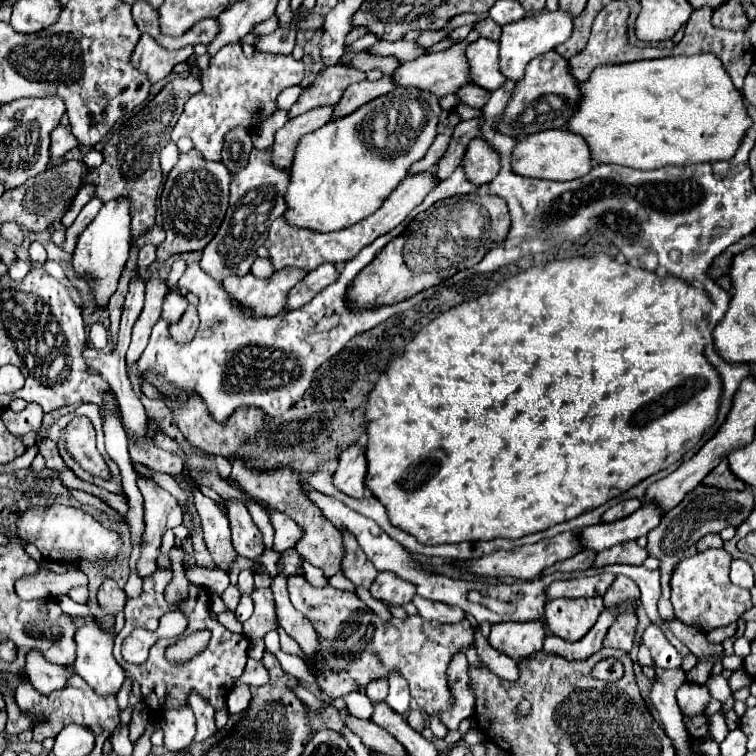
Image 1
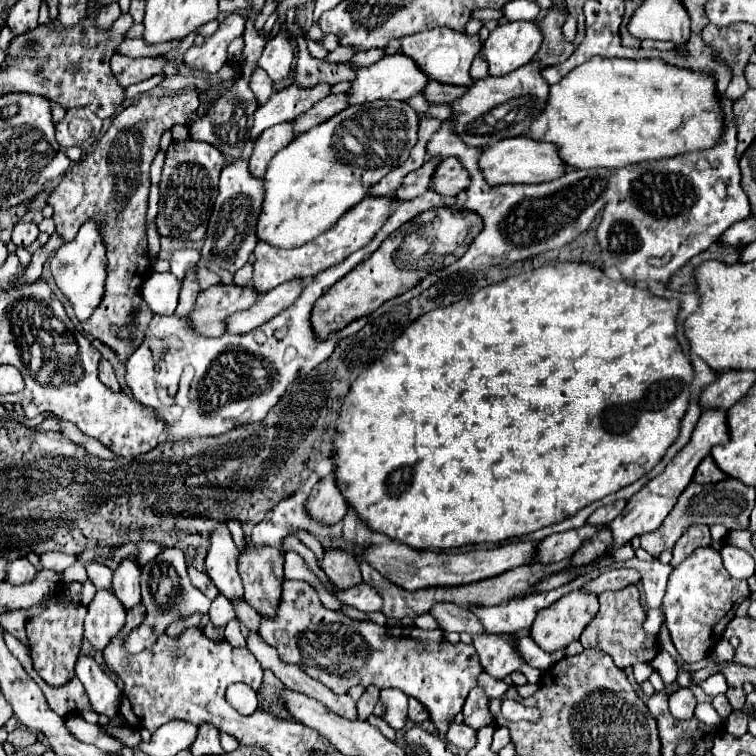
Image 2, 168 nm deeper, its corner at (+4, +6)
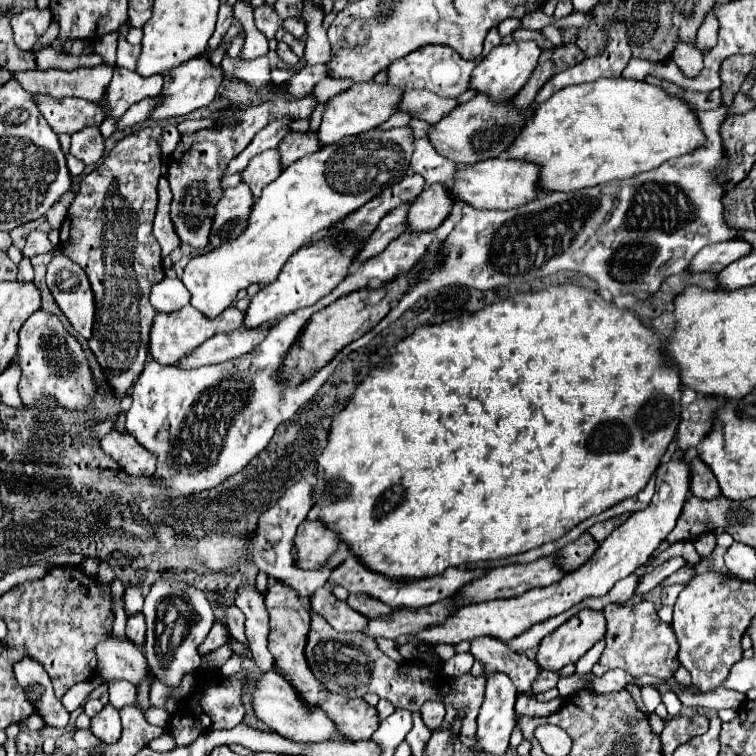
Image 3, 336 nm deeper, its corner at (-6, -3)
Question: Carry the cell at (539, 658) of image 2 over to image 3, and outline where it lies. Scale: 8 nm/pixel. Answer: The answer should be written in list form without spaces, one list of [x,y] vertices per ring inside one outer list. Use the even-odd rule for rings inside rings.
[[[476,637],[470,641],[470,653],[474,655],[474,659],[482,661],[486,665],[486,673],[490,671],[502,671],[506,675],[510,675],[510,679],[514,681],[514,685],[518,687],[518,691],[530,691],[532,681],[538,677],[540,673],[540,665],[526,657],[526,655],[518,655],[516,651],[512,651],[504,641],[496,639],[496,637]]]

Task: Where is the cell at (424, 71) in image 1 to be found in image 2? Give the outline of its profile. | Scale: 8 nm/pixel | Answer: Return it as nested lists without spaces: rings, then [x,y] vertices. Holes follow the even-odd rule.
[[[394,54],[394,56],[384,56],[382,60],[378,60],[376,64],[368,66],[368,68],[360,68],[356,72],[356,78],[352,80],[352,86],[346,92],[346,96],[348,96],[350,106],[368,104],[374,100],[408,100],[410,96],[420,94],[424,90],[426,82],[428,82],[428,78],[416,66],[416,62],[412,62],[404,54]]]

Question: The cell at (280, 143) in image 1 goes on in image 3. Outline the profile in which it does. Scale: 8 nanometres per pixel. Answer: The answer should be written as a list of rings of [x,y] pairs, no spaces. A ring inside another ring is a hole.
[[[268,149],[250,161],[250,165],[242,171],[242,179],[244,183],[250,185],[254,197],[258,199],[262,189],[268,183],[272,183],[280,173],[282,173],[282,163],[280,163],[278,149]]]

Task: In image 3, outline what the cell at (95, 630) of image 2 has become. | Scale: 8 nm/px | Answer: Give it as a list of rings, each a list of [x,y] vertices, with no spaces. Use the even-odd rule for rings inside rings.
[[[108,635],[96,645],[98,675],[102,679],[128,679],[130,683],[140,683],[146,677],[146,657],[128,639]]]

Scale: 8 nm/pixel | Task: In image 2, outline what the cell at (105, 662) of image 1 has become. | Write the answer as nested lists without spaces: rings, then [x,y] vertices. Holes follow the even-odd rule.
[[[80,656],[76,662],[76,678],[84,684],[90,706],[96,714],[114,718],[120,706],[120,690],[114,680],[90,656]]]

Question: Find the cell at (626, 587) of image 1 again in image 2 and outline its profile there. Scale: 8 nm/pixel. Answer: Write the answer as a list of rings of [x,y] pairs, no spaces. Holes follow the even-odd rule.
[[[628,586],[618,592],[604,592],[598,598],[600,598],[600,612],[588,624],[588,630],[584,630],[584,634],[580,636],[582,646],[608,654],[614,660],[614,664],[622,670],[634,666],[636,662],[652,662],[660,652],[660,648],[650,648],[656,642],[656,638],[648,638],[648,634],[644,634],[642,624],[644,624],[646,612],[640,604],[638,588]]]

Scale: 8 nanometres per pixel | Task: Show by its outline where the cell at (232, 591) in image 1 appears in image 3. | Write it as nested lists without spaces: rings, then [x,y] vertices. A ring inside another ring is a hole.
[[[216,621],[216,623],[214,623],[214,627],[210,629],[208,637],[204,639],[204,643],[202,643],[200,647],[198,647],[198,651],[206,655],[206,653],[210,653],[210,651],[214,651],[214,649],[222,647],[224,643],[228,643],[228,639],[230,639],[230,633],[228,633],[228,627]]]

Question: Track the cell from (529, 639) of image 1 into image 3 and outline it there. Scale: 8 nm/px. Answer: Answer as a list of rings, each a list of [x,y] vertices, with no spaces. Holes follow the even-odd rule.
[[[486,675],[486,699],[478,713],[478,747],[494,755],[508,751],[508,739],[514,729],[514,703],[518,691],[508,675]]]

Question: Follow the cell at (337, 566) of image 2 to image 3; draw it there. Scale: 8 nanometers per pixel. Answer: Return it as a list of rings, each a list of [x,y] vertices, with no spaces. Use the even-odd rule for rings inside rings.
[[[348,595],[348,601],[346,601],[354,611],[366,615],[368,619],[376,619],[380,615],[390,615],[390,607],[374,597],[368,597],[368,595]]]

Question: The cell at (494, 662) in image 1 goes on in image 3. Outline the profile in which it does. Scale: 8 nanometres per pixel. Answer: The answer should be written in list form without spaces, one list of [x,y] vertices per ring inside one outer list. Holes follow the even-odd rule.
[[[541,670],[541,673],[532,683],[531,691],[535,694],[540,694],[555,688],[559,678],[557,671]]]

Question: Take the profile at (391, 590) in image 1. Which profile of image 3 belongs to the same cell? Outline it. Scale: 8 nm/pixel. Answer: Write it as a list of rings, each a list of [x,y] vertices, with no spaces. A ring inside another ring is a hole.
[[[320,587],[310,597],[310,609],[318,611],[336,631],[364,631],[368,619],[336,599],[330,587]]]

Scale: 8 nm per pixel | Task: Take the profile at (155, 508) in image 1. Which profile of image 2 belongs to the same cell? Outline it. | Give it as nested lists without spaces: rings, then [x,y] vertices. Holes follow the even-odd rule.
[[[126,558],[118,570],[114,572],[114,594],[120,602],[124,602],[124,608],[130,610],[140,602],[140,566],[134,562],[134,558]]]

